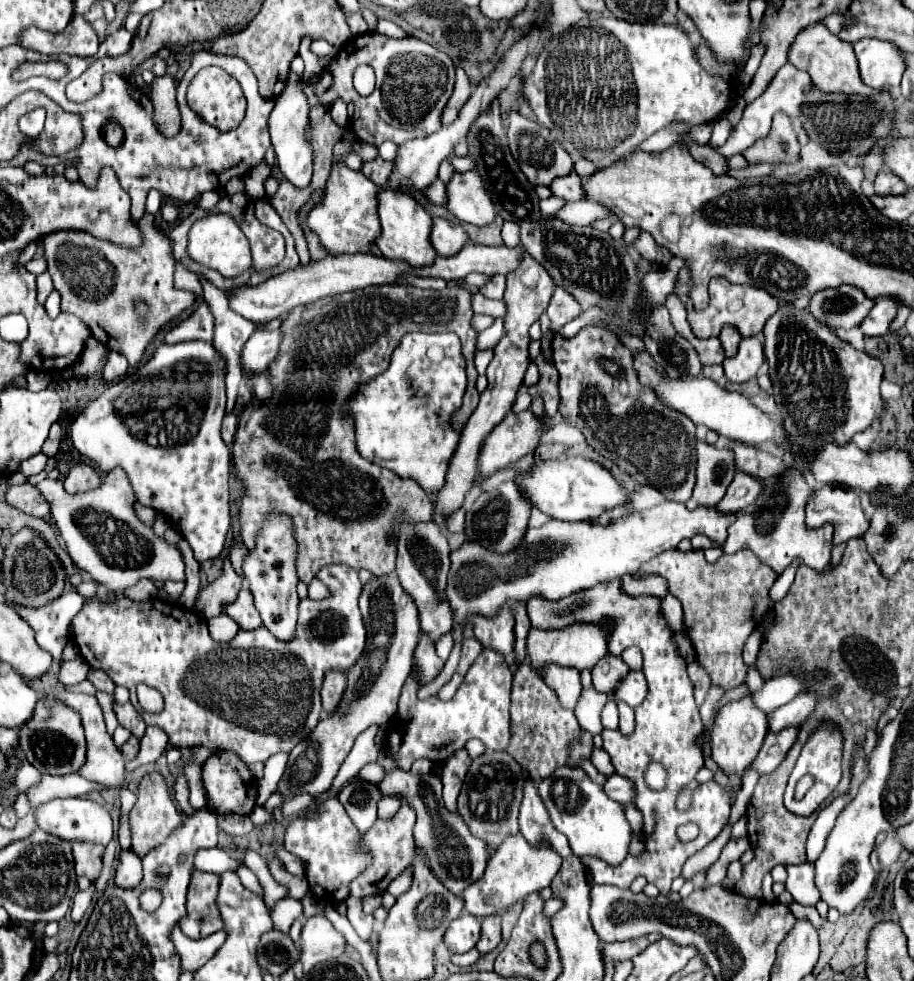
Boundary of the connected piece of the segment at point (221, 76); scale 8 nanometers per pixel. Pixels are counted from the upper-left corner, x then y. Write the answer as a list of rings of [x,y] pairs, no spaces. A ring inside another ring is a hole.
[[[204,67],[194,77],[194,81],[190,85],[190,105],[194,107],[194,111],[204,121],[210,121],[214,127],[218,127],[222,131],[230,131],[244,119],[246,97],[244,97],[244,91],[242,91],[240,83],[232,75],[228,75],[224,69],[220,69],[220,67]]]

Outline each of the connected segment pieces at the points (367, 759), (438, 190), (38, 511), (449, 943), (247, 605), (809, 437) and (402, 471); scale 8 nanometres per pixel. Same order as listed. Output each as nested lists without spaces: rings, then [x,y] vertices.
[[[370,727],[356,739],[350,755],[342,763],[342,767],[331,785],[331,790],[340,789],[346,781],[350,781],[354,775],[358,775],[358,771],[366,763],[372,763],[378,759],[378,747],[374,743],[374,735],[376,735],[376,727]]]
[[[436,179],[436,181],[428,187],[428,191],[430,191],[430,199],[434,199],[434,205],[442,205],[442,207],[446,207],[446,203],[448,203],[446,183],[442,183],[440,179]]]
[[[12,485],[6,491],[6,503],[18,507],[20,511],[28,513],[28,515],[38,515],[38,517],[46,517],[48,515],[48,505],[46,501],[34,491],[32,485]]]
[[[462,915],[450,923],[444,933],[444,943],[450,953],[466,953],[470,951],[480,935],[480,919],[472,915]]]
[[[244,587],[238,593],[238,599],[226,607],[226,613],[242,627],[242,629],[258,629],[262,625],[262,619],[254,607],[254,599],[250,591]]]
[[[792,305],[780,307],[764,327],[764,355],[770,365],[770,379],[774,383],[774,397],[784,413],[784,427],[792,429],[792,441],[804,447],[820,447],[822,441],[846,443],[858,431],[872,425],[882,405],[880,381],[882,363],[864,353],[856,351],[848,341],[842,341],[832,327],[810,315],[806,309],[796,309]]]
[[[408,333],[408,335],[400,341],[400,345],[396,347],[396,351],[394,351],[394,355],[392,355],[390,367],[388,367],[382,375],[378,375],[378,377],[366,381],[366,383],[362,383],[362,385],[350,395],[350,399],[346,399],[346,403],[342,405],[342,413],[350,415],[350,419],[354,421],[354,431],[356,431],[356,439],[354,439],[354,441],[356,441],[356,449],[358,449],[358,453],[360,453],[364,459],[368,459],[370,463],[376,463],[378,467],[384,467],[384,469],[394,471],[394,473],[396,473],[398,477],[402,477],[402,479],[414,479],[414,481],[416,481],[424,491],[428,491],[428,493],[438,493],[438,489],[440,489],[442,483],[444,483],[446,467],[448,467],[448,463],[450,463],[450,457],[452,457],[454,447],[456,447],[456,443],[458,443],[458,433],[450,429],[450,415],[462,405],[464,391],[466,391],[466,361],[464,361],[464,355],[462,355],[462,351],[460,351],[460,339],[458,339],[454,333],[442,333],[442,335]]]

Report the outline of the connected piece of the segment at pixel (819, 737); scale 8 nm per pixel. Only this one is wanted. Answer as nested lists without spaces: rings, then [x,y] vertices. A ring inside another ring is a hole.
[[[822,723],[819,724],[818,729],[810,736],[810,739],[806,742],[801,750],[801,753],[797,759],[796,765],[788,779],[787,786],[783,796],[783,803],[786,805],[786,809],[790,813],[796,813],[796,815],[810,815],[814,813],[830,795],[836,785],[840,783],[842,778],[841,769],[841,759],[842,759],[842,735],[839,732],[836,725],[832,723]],[[807,774],[814,775],[816,783],[806,795],[802,801],[794,801],[794,789],[799,779]]]

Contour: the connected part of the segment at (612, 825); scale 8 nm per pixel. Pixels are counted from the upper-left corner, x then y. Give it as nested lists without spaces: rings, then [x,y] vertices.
[[[560,767],[558,771],[554,771],[554,775],[544,779],[542,785],[538,785],[538,793],[548,809],[554,827],[568,837],[574,855],[590,855],[606,861],[612,867],[620,865],[626,859],[632,841],[632,829],[624,815],[624,807],[606,797],[604,787],[596,785],[582,769]]]

